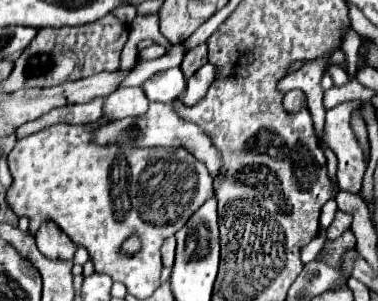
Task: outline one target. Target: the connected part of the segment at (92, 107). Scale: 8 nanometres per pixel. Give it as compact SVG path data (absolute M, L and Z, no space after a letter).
M103 99L89 101L89 103L83 103L83 105L65 105L65 107L59 107L59 109L51 109L43 117L21 125L17 129L17 137L21 139L21 137L25 137L29 133L37 133L37 131L41 131L45 127L51 127L55 123L69 123L69 125L93 123L93 121L101 119L101 115L103 115L101 105L103 105Z

